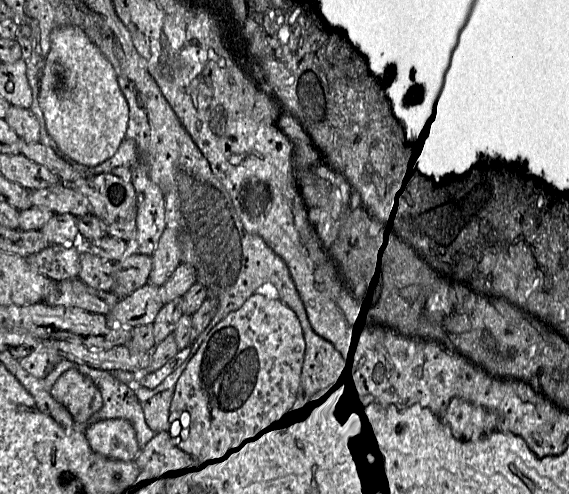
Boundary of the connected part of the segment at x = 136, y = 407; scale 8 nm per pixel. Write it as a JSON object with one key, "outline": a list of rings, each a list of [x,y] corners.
{"outline":[[[64,357],[55,366],[55,368],[45,378],[42,379],[43,383],[46,385],[46,388],[50,389],[58,376],[65,370],[71,368],[77,368],[83,375],[89,377],[101,392],[103,399],[102,406],[96,413],[93,414],[89,423],[108,419],[127,420],[133,426],[136,433],[137,442],[140,446],[145,445],[153,437],[154,432],[150,429],[144,419],[141,403],[136,393],[132,390],[128,382],[120,381],[112,371],[91,367],[86,364],[75,363]]]}

